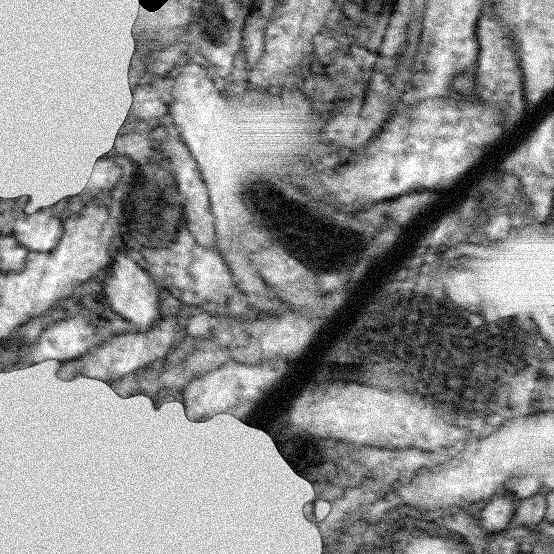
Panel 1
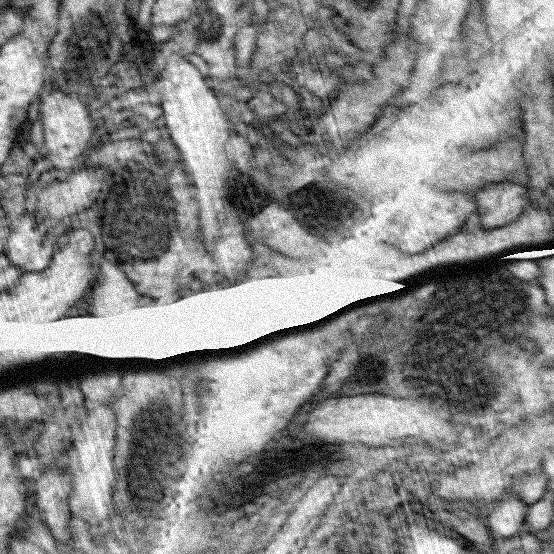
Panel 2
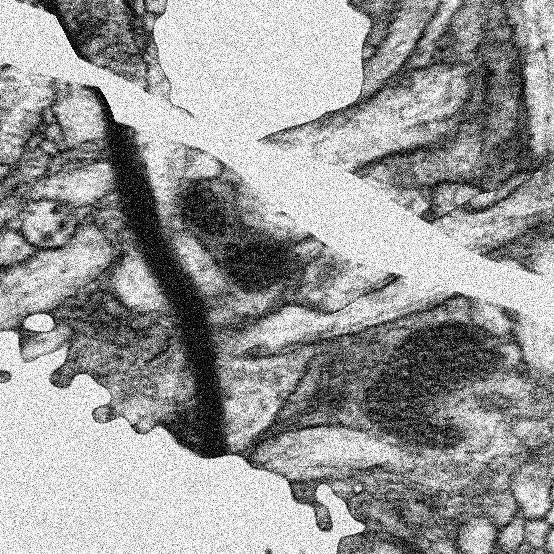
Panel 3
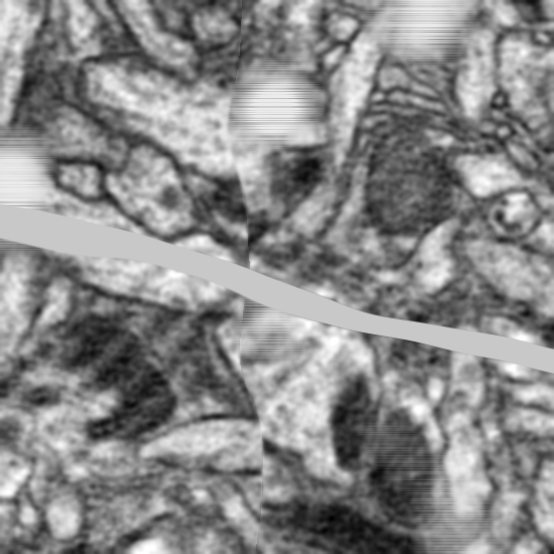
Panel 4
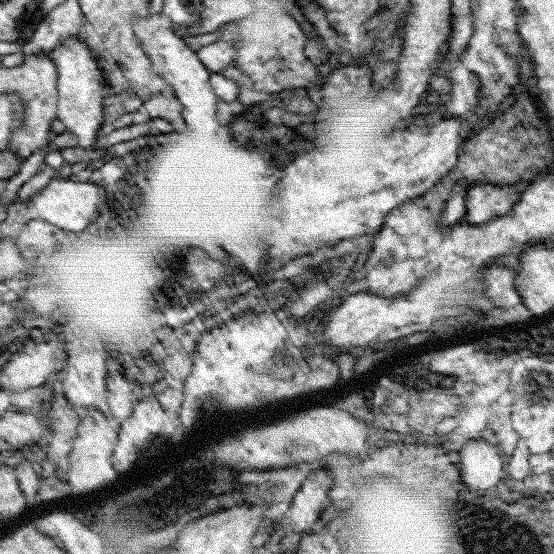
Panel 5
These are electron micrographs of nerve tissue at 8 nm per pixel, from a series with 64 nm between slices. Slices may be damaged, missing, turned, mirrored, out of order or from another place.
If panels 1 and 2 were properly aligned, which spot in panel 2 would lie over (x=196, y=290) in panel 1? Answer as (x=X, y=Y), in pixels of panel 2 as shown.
(x=217, y=269)

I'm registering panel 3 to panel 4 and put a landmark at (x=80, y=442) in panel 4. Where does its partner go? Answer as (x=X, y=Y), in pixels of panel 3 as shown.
(x=459, y=451)

